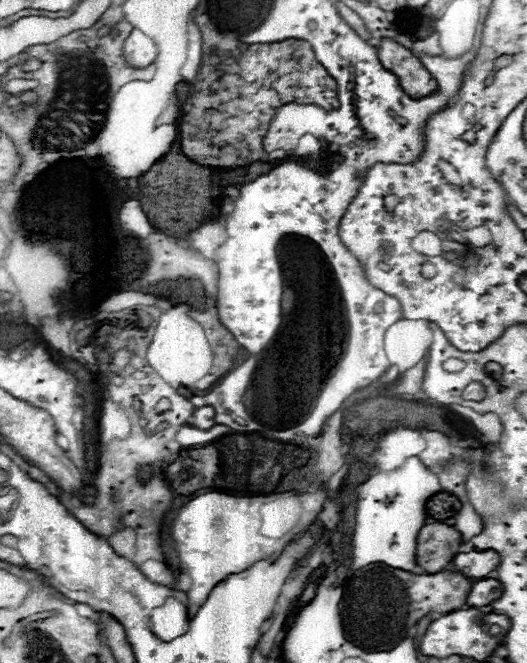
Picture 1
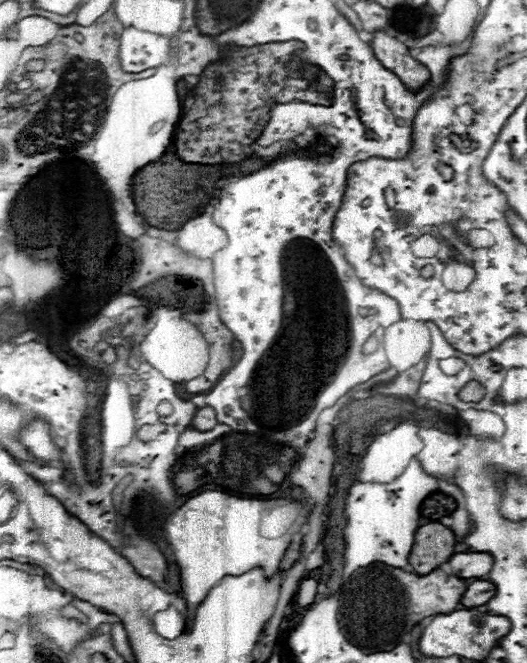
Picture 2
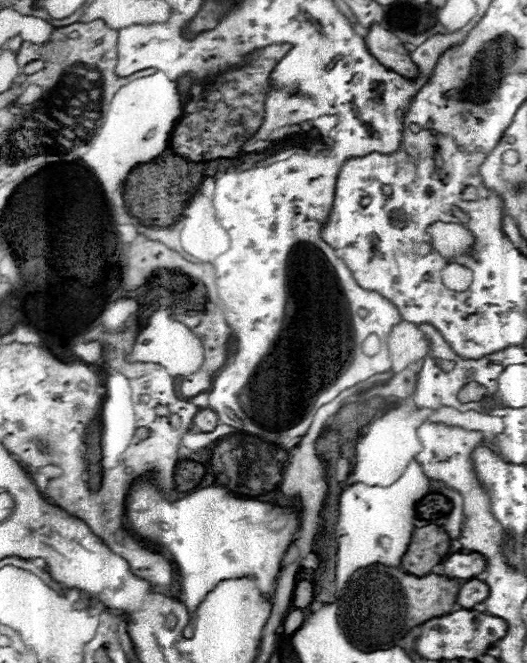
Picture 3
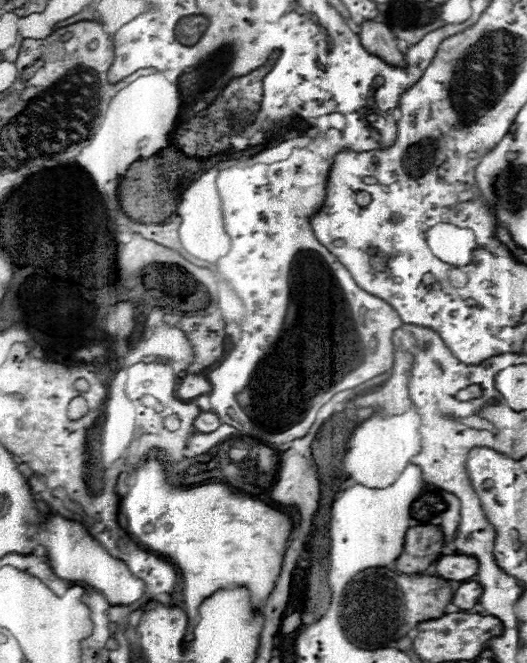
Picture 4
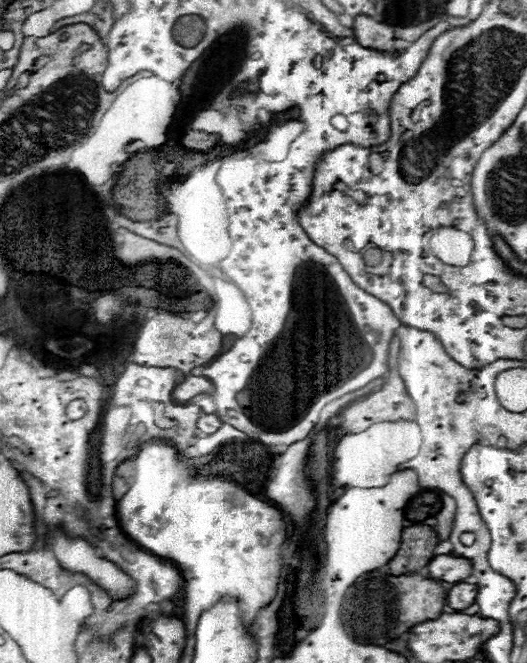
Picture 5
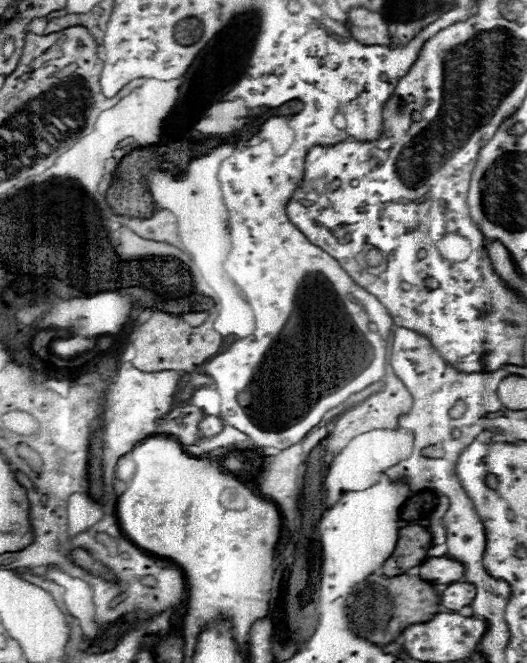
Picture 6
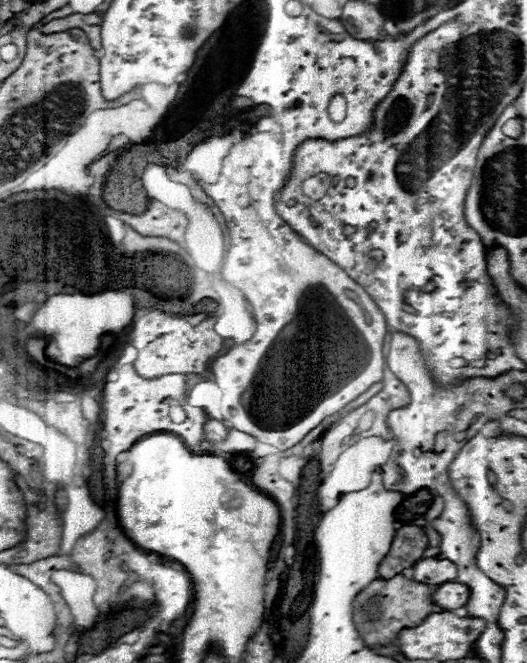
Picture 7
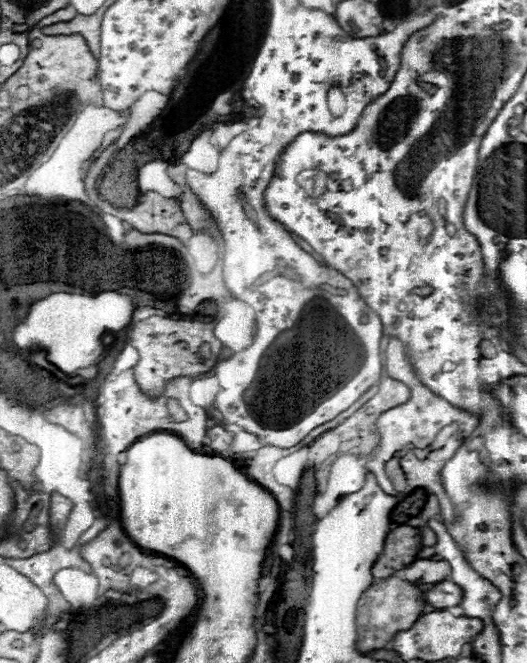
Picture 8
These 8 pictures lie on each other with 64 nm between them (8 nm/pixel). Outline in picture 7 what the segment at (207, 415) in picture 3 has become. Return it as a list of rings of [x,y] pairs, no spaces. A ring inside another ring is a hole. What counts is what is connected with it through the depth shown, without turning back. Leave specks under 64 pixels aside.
[[[208,420],[204,424],[204,436],[206,436],[208,442],[218,444],[218,442],[222,442],[228,436],[228,428],[222,422],[218,422],[218,420]]]

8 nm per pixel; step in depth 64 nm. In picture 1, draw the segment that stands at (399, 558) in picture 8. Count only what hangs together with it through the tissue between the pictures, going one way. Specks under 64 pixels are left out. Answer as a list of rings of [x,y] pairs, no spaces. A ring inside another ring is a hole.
[[[434,522],[434,524],[422,526],[418,532],[418,538],[416,538],[416,564],[418,564],[418,568],[426,574],[434,574],[434,572],[444,570],[444,566],[450,564],[452,558],[458,554],[460,544],[462,544],[460,532],[448,524]]]

